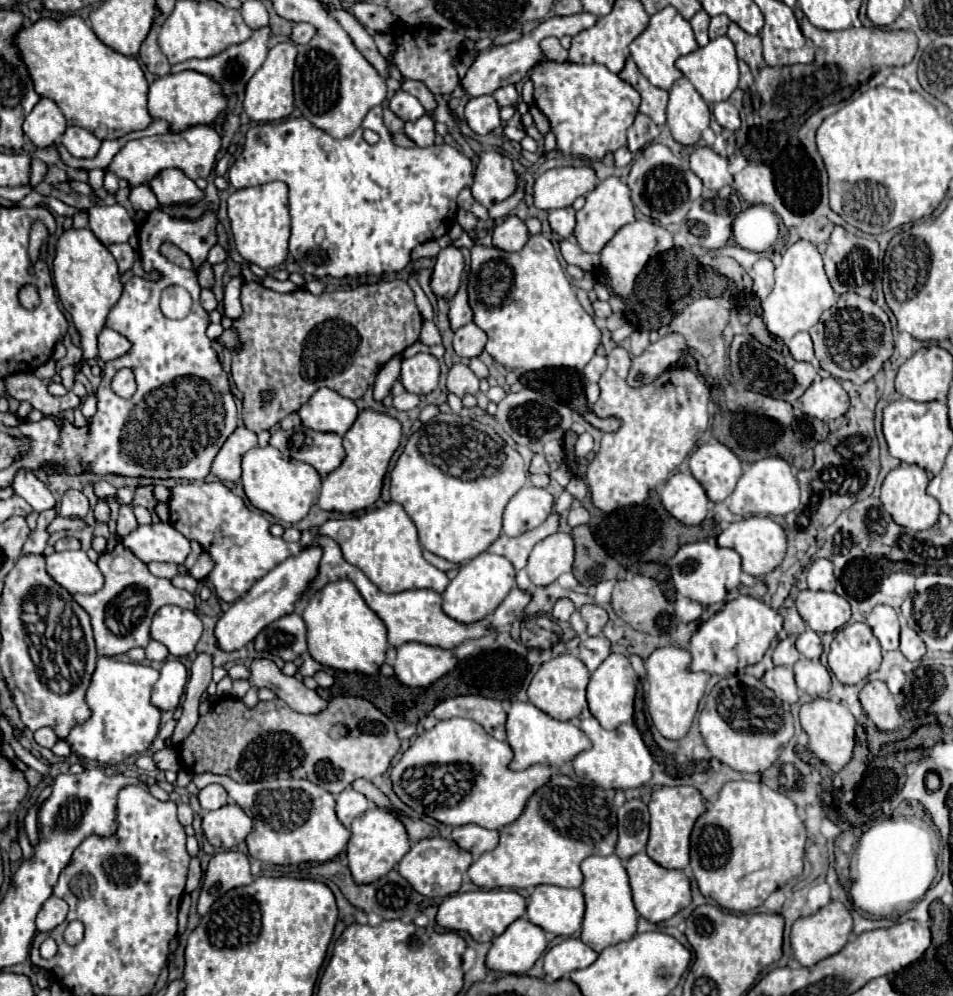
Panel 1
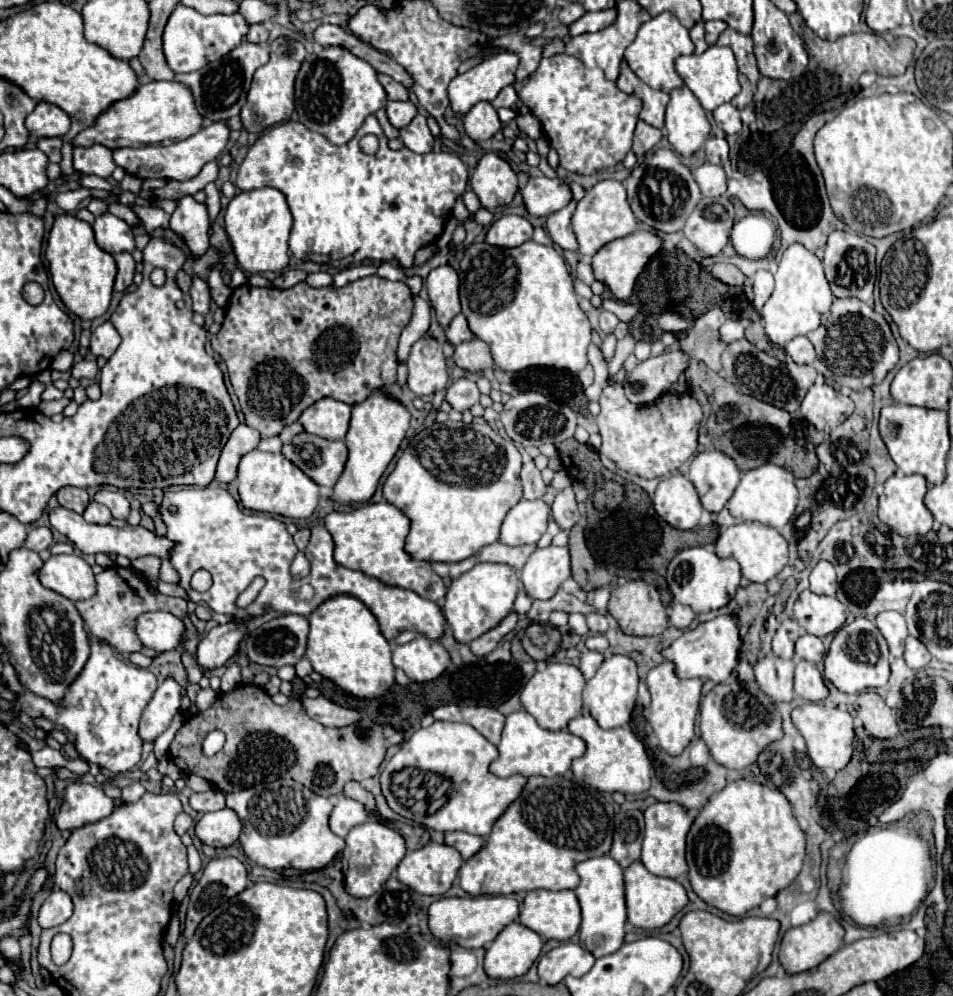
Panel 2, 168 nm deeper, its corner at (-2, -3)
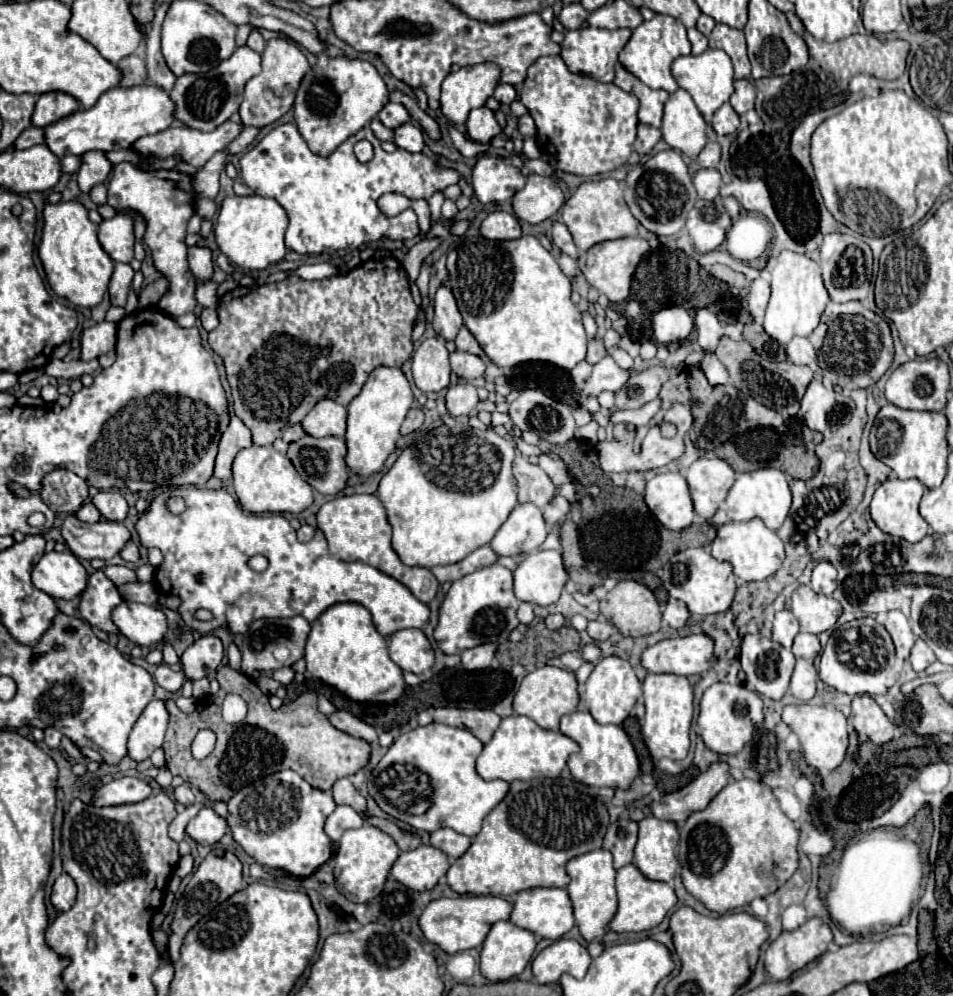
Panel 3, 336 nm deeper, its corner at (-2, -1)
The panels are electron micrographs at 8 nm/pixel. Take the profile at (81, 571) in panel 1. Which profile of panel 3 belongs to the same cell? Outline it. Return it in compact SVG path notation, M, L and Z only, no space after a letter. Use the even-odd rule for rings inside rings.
M69 550L47 552L33 568L33 584L53 598L71 600L87 588L87 572Z

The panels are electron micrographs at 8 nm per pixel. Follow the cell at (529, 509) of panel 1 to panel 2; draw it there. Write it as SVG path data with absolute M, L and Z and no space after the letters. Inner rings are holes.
M521 500L503 520L499 542L507 546L535 544L547 530L551 508L543 500Z

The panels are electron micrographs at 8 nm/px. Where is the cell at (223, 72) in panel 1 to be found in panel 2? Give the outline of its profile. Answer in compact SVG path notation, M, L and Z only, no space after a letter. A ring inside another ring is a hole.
M243 42L241 46L233 48L223 60L219 62L213 62L213 64L207 64L205 68L201 70L195 70L195 72L187 72L187 74L175 74L175 82L179 84L185 84L191 88L193 92L193 98L195 98L195 106L197 106L197 112L211 120L211 122L217 122L217 120L229 120L231 116L237 116L245 104L245 98L247 98L247 92L249 92L249 84L251 84L251 78L255 74L255 70L265 64L269 60L269 52L265 46L259 46L259 44L251 44L251 42Z

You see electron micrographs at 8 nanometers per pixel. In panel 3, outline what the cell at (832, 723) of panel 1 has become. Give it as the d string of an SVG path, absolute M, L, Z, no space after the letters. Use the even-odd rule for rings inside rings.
M802 702L794 706L787 706L783 710L783 722L799 736L801 742L801 752L813 768L817 768L821 774L827 774L835 770L847 752L847 718L843 712L835 708L825 708L825 706L813 706L809 702Z

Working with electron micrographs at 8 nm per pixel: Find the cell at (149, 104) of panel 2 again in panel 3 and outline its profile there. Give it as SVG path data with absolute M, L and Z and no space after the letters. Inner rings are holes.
M153 84L131 86L131 88L111 88L107 90L93 108L77 110L75 114L57 120L45 128L45 144L55 156L75 154L81 156L89 150L121 150L131 148L131 144L147 134L157 134L167 130L175 122L175 106L169 92Z

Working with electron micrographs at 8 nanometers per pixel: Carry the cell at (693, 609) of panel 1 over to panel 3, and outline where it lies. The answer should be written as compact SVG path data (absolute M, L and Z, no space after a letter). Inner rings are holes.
M669 598L665 610L663 610L663 620L671 626L671 628L683 628L685 622L689 618L689 610L685 606L685 602Z

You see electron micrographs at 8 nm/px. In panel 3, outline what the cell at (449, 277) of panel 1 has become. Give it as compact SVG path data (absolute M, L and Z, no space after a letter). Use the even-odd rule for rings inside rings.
M439 286L433 306L435 306L435 316L433 316L435 332L445 340L455 340L459 328L463 326L463 318L449 286Z

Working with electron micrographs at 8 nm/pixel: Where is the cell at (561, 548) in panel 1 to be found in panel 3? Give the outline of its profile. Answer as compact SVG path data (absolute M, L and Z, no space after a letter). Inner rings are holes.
M537 550L517 566L513 578L519 600L539 606L553 604L567 582L563 556L557 550Z

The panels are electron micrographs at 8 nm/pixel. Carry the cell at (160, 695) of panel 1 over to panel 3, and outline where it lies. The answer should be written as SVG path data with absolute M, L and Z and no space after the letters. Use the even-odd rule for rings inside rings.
M157 698L151 700L131 730L129 756L135 762L149 758L153 750L163 744L167 724L169 724L169 712L165 700Z

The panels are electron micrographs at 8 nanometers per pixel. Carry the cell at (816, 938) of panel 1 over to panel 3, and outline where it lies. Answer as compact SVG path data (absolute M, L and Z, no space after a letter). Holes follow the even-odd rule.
M809 918L793 932L783 932L765 952L765 970L773 980L787 980L795 970L819 958L833 942L831 928L821 918Z

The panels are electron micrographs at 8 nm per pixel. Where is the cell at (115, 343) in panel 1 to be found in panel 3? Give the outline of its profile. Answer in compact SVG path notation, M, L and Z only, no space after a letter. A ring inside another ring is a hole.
M101 322L87 330L81 336L81 360L93 360L101 354L107 354L115 348L117 342L117 324L115 322Z

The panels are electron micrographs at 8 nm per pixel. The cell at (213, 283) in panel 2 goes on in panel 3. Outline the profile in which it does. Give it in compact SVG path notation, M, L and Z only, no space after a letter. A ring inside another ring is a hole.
M209 280L209 282L199 284L197 286L197 294L195 294L197 296L197 302L201 306L205 306L205 308L217 308L217 304L219 304L217 290L219 290L219 282L215 282L215 280Z

